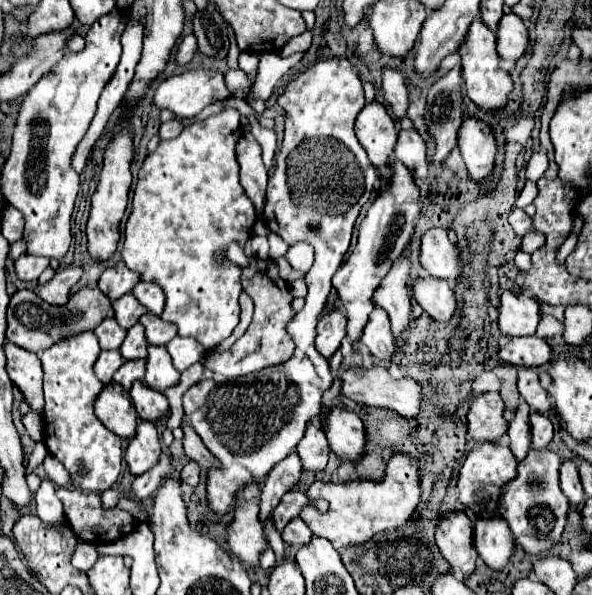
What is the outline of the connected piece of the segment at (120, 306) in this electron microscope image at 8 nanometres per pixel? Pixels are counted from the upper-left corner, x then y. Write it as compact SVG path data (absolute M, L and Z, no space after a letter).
M132 293L128 295L122 295L120 299L114 301L114 319L118 321L118 325L122 329L130 329L138 319L140 315L144 315L148 309L144 309L140 305L140 301L134 299Z

